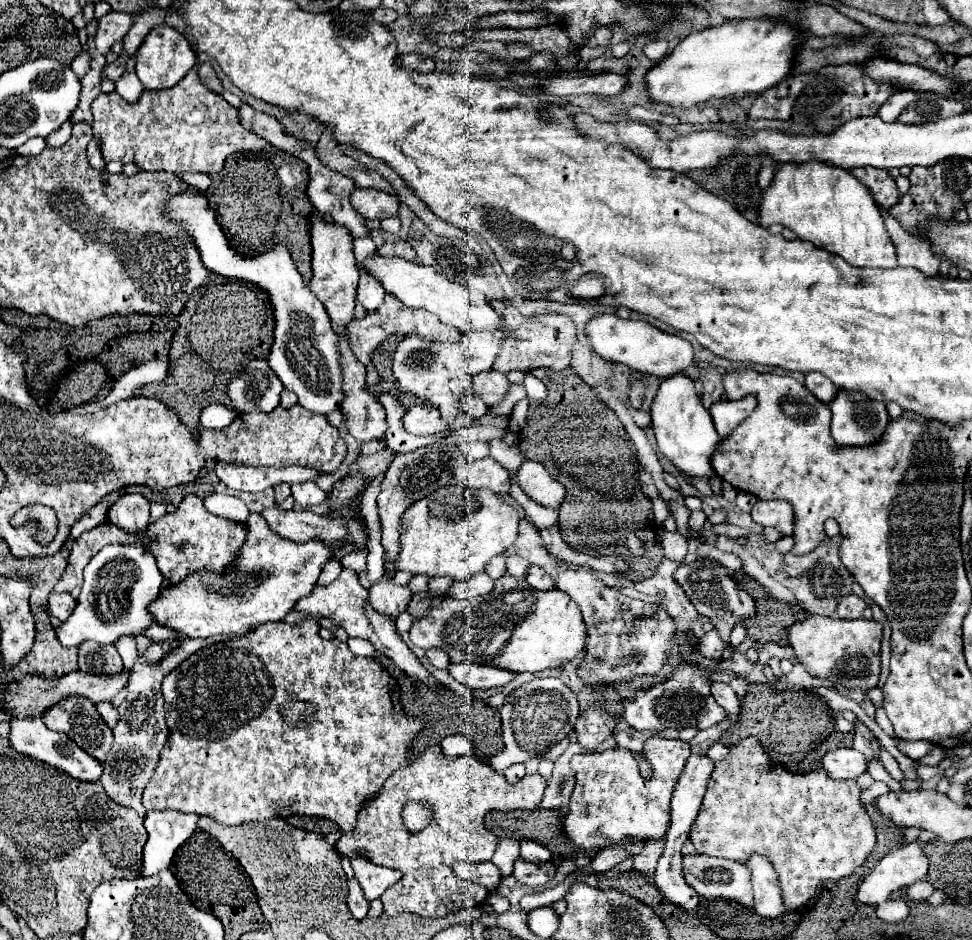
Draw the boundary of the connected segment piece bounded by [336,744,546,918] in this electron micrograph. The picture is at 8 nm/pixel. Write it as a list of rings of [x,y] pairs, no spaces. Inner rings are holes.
[[[434,744],[384,782],[370,806],[358,812],[354,830],[344,832],[336,842],[336,848],[342,856],[370,860],[402,872],[402,880],[382,896],[386,914],[396,916],[406,910],[430,912],[428,916],[432,918],[446,916],[462,908],[470,908],[472,904],[484,904],[488,898],[488,890],[484,886],[462,880],[452,870],[456,862],[482,862],[492,858],[498,836],[484,826],[484,816],[490,810],[514,812],[518,808],[540,808],[544,788],[546,780],[540,774],[526,774],[520,782],[508,784],[502,774],[496,774],[480,758],[472,754],[448,758],[442,754],[440,746]],[[408,802],[420,802],[432,808],[432,822],[416,834],[406,830],[400,816]]]

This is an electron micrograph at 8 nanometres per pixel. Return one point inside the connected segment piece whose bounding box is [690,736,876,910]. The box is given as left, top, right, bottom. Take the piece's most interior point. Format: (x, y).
(812, 828)

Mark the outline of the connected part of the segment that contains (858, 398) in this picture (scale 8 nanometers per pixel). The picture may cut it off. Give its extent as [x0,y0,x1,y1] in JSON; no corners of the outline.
[830,390,890,446]

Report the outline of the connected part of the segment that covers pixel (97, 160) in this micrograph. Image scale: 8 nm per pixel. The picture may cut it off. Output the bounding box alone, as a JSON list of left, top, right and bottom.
[88,138,106,170]

